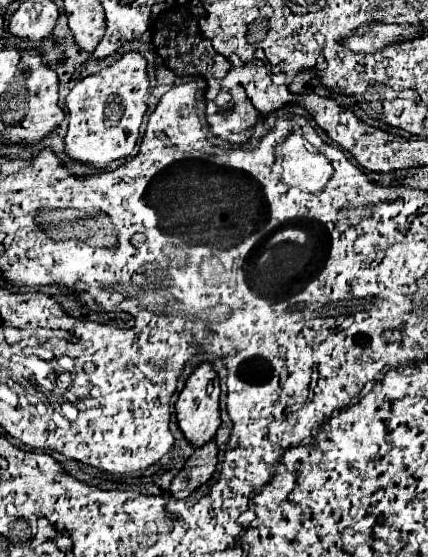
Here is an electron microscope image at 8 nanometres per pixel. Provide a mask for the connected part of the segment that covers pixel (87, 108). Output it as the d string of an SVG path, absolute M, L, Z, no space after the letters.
M140 51L120 53L120 57L104 71L88 75L72 87L66 95L68 107L68 133L66 153L82 163L104 169L108 163L120 157L128 157L136 143L142 119L146 115L146 99L150 89L148 65Z

